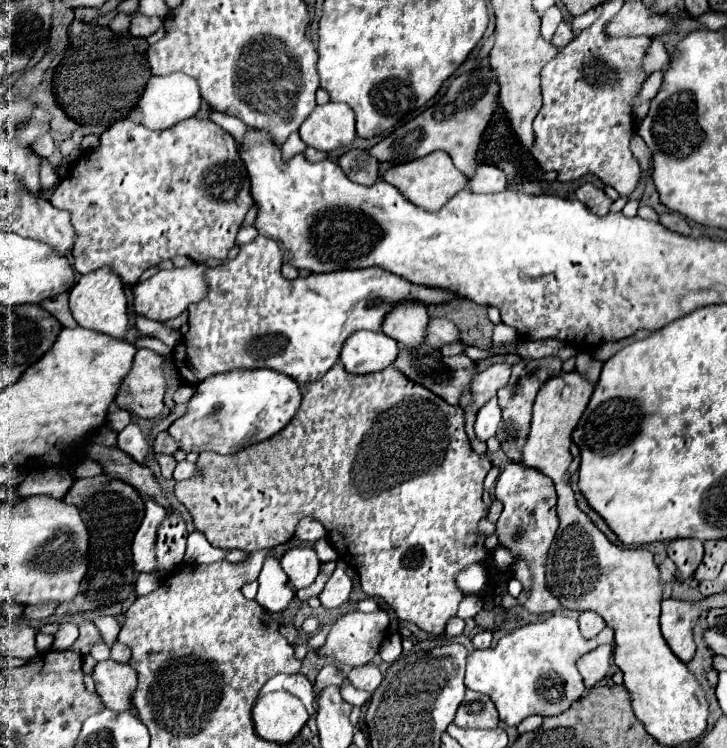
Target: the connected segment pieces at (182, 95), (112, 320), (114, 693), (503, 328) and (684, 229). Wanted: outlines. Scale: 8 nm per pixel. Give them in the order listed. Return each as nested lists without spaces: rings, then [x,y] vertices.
[[[172,73],[172,75],[160,75],[148,79],[148,87],[144,87],[144,95],[140,97],[140,103],[136,105],[136,111],[128,115],[134,123],[140,123],[148,129],[168,129],[188,117],[194,117],[200,109],[202,97],[196,79],[184,75],[184,73]]]
[[[102,267],[100,271],[86,273],[78,279],[74,289],[70,291],[70,311],[80,327],[102,331],[114,339],[126,337],[128,315],[126,315],[124,285],[122,285],[122,279],[110,267]]]
[[[112,659],[100,661],[94,667],[96,693],[104,705],[114,711],[132,709],[132,693],[136,689],[136,671],[130,665],[120,665]]]
[[[498,323],[494,327],[494,335],[492,335],[492,341],[494,341],[494,347],[500,347],[500,345],[508,345],[512,341],[518,341],[518,331],[514,327],[508,327],[504,323]]]
[[[664,213],[664,215],[660,215],[660,223],[666,229],[670,229],[674,233],[680,233],[680,235],[690,235],[692,233],[688,221],[682,215],[678,215],[678,213]]]

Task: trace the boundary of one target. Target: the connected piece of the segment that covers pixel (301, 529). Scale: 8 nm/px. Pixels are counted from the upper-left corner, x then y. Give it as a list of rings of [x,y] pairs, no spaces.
[[[302,519],[298,523],[298,527],[296,527],[296,535],[294,537],[302,539],[302,541],[318,541],[324,535],[326,535],[326,529],[324,529],[322,523],[318,523],[314,519]]]

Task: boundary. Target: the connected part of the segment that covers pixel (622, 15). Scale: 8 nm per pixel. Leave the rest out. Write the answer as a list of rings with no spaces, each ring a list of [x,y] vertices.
[[[624,3],[620,13],[608,21],[608,37],[628,37],[628,35],[646,35],[654,37],[658,33],[676,31],[676,23],[670,17],[656,15],[648,11],[644,3]]]

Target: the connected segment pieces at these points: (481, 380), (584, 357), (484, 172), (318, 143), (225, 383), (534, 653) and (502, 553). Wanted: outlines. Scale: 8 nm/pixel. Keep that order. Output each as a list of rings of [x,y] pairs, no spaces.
[[[494,363],[488,369],[476,373],[476,379],[472,379],[472,403],[464,409],[464,425],[466,425],[466,433],[468,437],[476,437],[474,435],[474,417],[476,417],[476,409],[480,409],[490,397],[496,395],[496,391],[500,387],[504,387],[510,379],[510,365],[508,363]]]
[[[579,353],[576,355],[576,370],[594,384],[598,382],[602,365],[602,362],[591,359],[588,354]]]
[[[476,163],[476,171],[468,181],[468,185],[476,193],[496,193],[496,191],[504,191],[508,181],[502,169],[486,163]]]
[[[330,101],[326,105],[316,105],[302,123],[300,137],[306,145],[320,151],[346,147],[356,137],[354,111],[346,103]]]
[[[236,369],[218,373],[196,385],[196,393],[190,399],[186,413],[170,425],[168,433],[186,453],[214,451],[228,455],[282,431],[296,415],[300,401],[300,385],[284,373],[272,369]]]
[[[552,615],[508,633],[494,649],[472,651],[468,655],[464,683],[472,691],[490,695],[500,713],[500,721],[506,725],[518,725],[530,715],[560,715],[586,689],[576,659],[604,643],[614,643],[614,631],[610,627],[604,627],[594,639],[584,639],[576,619]]]
[[[498,545],[492,553],[492,559],[494,559],[494,564],[499,567],[510,567],[514,563],[514,553],[502,545]]]

